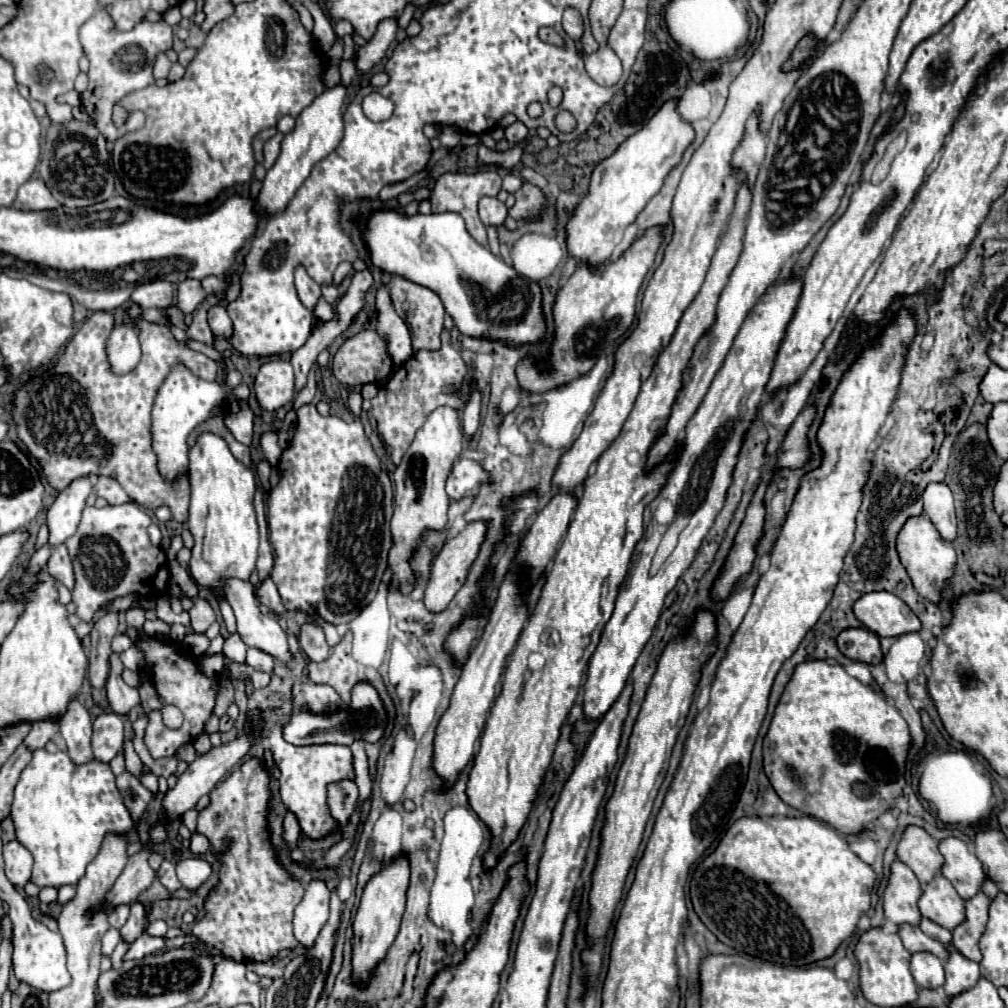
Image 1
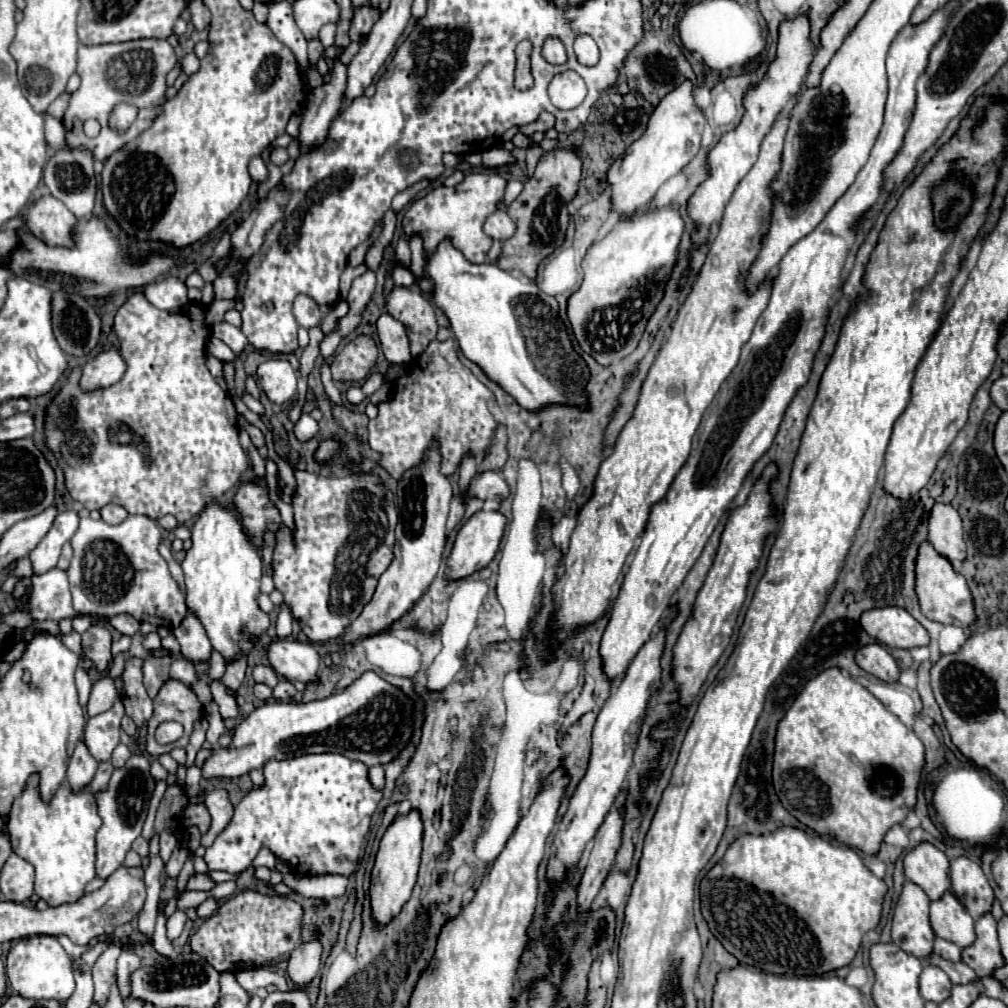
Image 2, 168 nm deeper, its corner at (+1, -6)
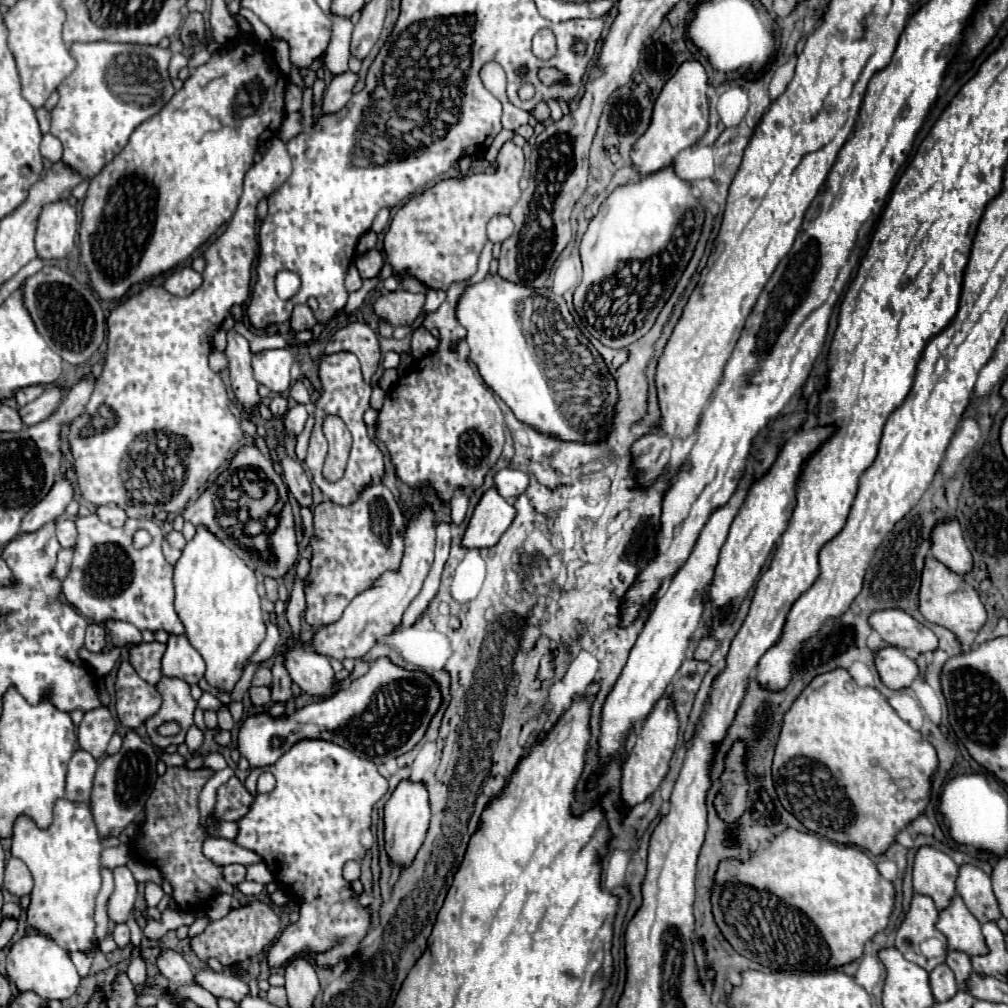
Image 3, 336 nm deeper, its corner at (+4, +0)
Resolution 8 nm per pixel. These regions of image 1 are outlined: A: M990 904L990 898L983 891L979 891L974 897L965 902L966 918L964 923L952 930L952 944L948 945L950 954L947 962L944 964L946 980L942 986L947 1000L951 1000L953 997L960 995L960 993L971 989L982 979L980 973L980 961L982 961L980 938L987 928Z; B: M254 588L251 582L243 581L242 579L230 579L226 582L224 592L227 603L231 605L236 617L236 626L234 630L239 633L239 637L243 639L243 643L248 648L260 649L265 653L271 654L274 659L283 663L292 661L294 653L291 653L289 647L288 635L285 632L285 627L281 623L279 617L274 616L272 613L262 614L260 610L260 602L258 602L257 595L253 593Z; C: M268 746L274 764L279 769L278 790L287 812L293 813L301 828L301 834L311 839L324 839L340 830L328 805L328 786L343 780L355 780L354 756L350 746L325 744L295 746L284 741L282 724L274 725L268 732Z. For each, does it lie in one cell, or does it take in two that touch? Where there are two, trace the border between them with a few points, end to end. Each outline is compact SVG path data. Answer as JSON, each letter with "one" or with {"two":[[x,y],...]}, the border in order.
{"A":{"two":[[952,944],[965,957],[979,963]]},"B":"one","C":"one"}

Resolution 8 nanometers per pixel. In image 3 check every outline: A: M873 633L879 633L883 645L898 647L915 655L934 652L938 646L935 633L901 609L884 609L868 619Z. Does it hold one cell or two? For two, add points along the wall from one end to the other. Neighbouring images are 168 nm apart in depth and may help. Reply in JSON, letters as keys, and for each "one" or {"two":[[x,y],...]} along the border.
{"A":"one"}

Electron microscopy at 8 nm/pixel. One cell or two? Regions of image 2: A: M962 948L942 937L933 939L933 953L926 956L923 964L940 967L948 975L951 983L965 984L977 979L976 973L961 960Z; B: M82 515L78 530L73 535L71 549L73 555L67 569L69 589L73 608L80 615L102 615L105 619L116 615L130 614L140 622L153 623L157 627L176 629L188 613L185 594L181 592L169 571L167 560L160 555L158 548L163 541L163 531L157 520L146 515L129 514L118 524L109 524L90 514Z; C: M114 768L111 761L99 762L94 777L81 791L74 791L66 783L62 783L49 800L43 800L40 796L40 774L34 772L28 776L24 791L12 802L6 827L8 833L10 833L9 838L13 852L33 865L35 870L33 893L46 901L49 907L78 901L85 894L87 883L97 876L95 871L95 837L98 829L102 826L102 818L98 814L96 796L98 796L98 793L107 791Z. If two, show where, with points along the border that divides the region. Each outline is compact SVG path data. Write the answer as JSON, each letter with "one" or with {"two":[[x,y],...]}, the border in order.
{"A":{"two":[[933,953],[936,952],[946,959],[960,960]]},"B":"one","C":"one"}

